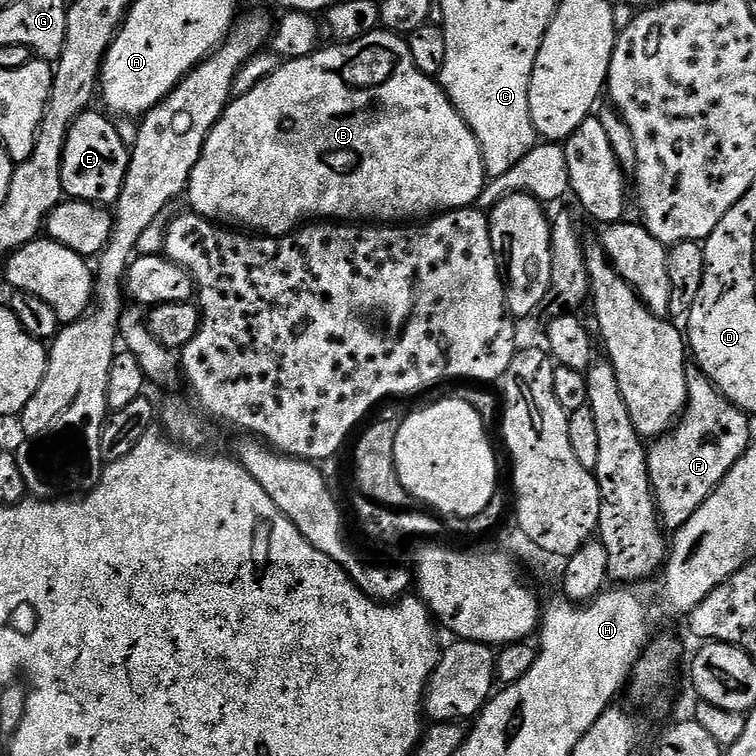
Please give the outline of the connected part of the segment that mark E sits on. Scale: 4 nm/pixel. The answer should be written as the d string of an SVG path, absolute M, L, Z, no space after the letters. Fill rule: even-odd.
M96 111L83 112L70 126L62 154L62 186L65 197L112 206L122 194L130 148L119 137L115 123L103 111Z

